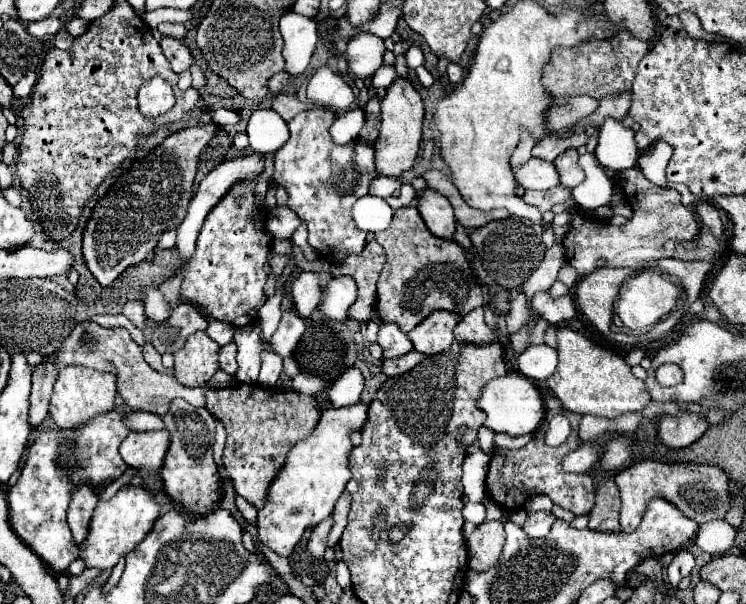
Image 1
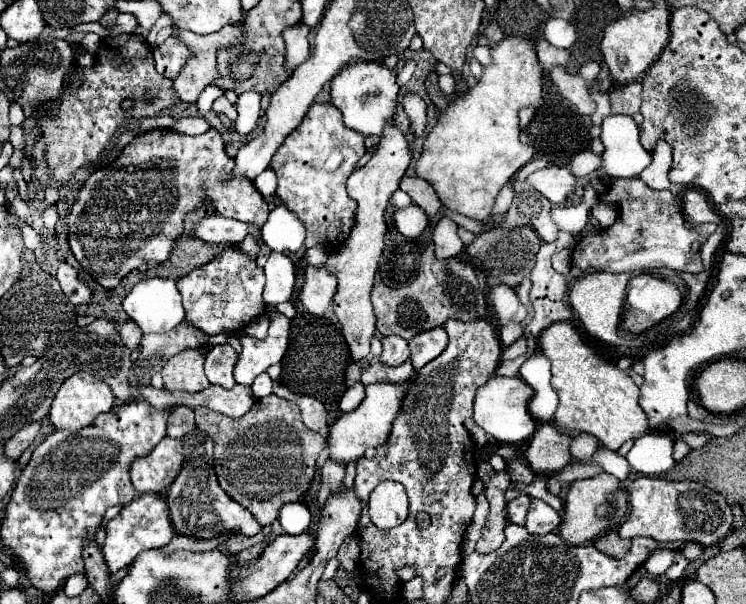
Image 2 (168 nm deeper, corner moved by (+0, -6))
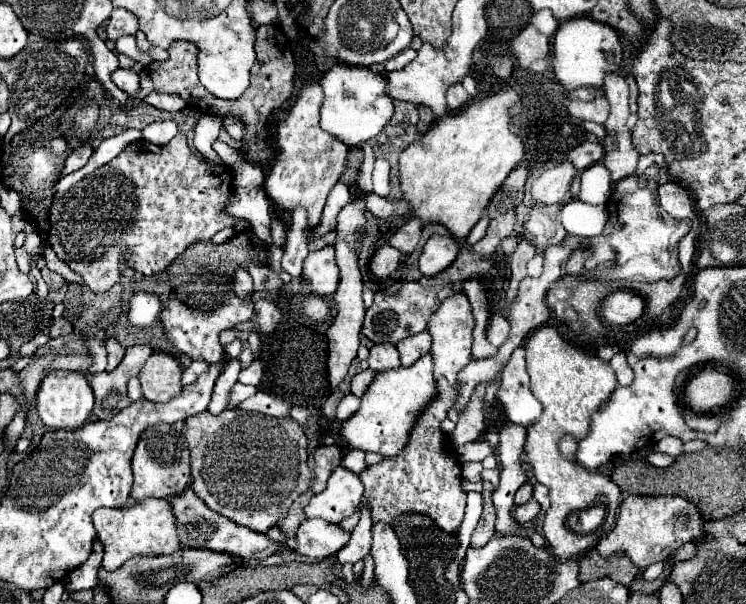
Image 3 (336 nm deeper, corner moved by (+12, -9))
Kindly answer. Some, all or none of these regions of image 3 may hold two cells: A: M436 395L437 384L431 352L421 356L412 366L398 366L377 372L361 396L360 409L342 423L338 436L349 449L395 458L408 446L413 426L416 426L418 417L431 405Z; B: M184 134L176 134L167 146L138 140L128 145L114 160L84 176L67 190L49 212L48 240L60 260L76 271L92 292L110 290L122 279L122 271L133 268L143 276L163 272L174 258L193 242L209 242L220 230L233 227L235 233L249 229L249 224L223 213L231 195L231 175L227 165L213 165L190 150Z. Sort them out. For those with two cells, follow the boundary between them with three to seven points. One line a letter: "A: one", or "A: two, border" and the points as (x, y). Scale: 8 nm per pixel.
A: one
B: one

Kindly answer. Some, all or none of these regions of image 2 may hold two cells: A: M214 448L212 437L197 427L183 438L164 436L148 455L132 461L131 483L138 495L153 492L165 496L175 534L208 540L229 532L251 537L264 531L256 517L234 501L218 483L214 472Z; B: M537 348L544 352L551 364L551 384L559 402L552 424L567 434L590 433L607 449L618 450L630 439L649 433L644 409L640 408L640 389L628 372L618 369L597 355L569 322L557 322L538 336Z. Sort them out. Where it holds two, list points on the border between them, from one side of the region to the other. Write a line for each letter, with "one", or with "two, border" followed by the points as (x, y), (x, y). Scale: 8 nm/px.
A: two, border (179, 439), (182, 447), (182, 464), (164, 494)
B: one

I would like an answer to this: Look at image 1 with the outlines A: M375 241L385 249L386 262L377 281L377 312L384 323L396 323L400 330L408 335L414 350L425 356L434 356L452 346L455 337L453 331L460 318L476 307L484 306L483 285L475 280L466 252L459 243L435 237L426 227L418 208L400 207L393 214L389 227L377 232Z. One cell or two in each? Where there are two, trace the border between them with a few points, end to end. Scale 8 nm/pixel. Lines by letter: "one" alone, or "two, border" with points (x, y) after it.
A: two, border (461, 316), (448, 310), (433, 310), (406, 333)

